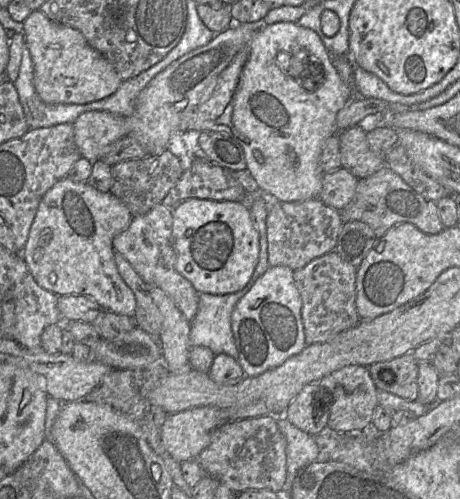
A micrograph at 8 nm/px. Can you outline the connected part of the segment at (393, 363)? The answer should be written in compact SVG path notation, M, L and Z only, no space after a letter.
M412 353L372 363L368 370L377 389L409 401L417 400L418 362Z

